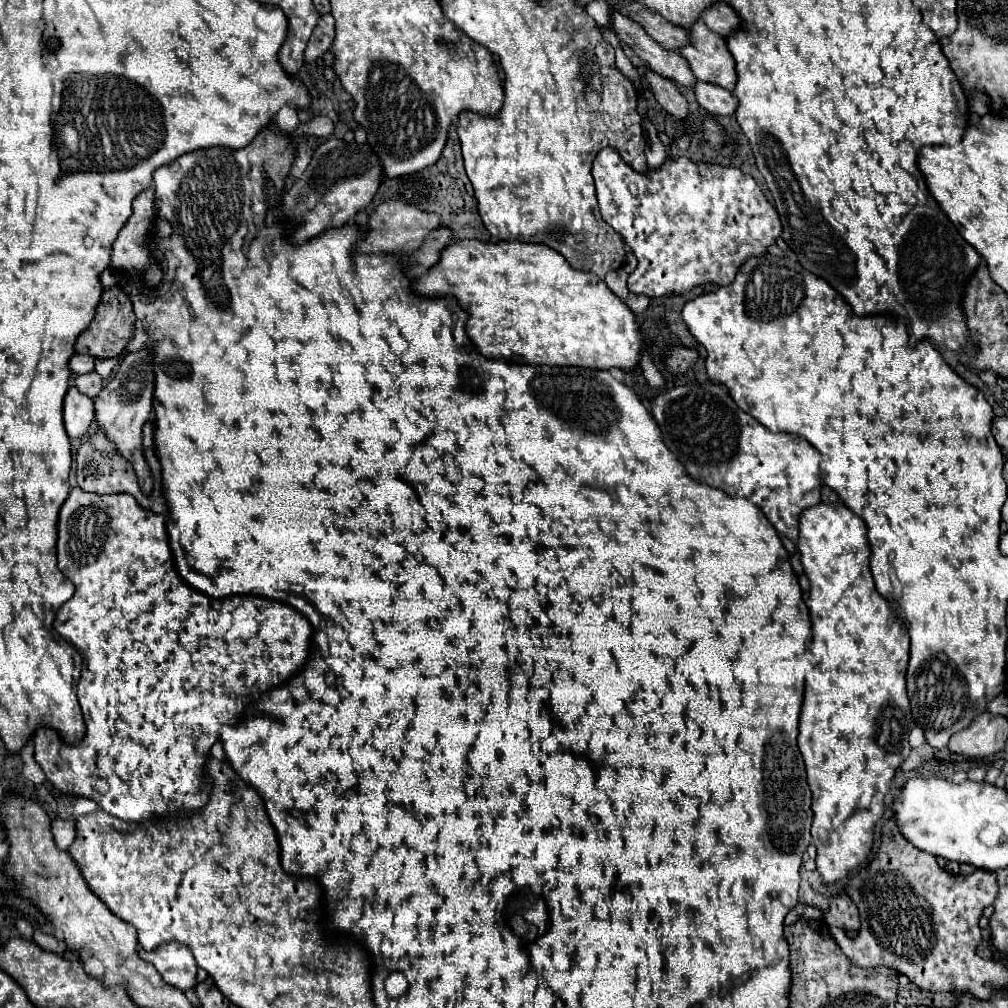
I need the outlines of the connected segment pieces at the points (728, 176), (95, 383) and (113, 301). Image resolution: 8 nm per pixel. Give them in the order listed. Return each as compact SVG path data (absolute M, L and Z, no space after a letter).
M605 147L601 149L601 153L595 157L593 161L593 177L595 177L595 187L597 187L597 199L599 199L599 209L601 209L601 215L605 219L607 225L611 225L615 231L619 231L619 235L625 239L625 243L633 249L635 257L637 257L637 269L629 275L629 291L633 293L641 293L641 295L647 295L647 297L661 297L665 293L675 293L675 291L687 291L687 289L693 289L697 285L703 285L703 283L717 283L717 285L729 285L737 271L739 271L739 265L749 259L749 257L755 257L755 255L763 255L767 251L769 245L773 245L781 233L781 221L779 221L779 215L775 211L775 207L765 199L765 195L761 193L761 189L757 187L755 179L751 175L745 175L741 169L737 167L721 167L721 165L707 165L707 163L695 163L687 157L677 157L677 159L671 159L671 161L665 161L665 165L659 169L659 171L649 171L647 175L641 175L637 171L633 171L619 155L615 149L611 147Z
M89 373L89 375L79 375L75 377L75 383L73 383L83 395L87 397L95 397L99 393L99 389L103 387L103 379L97 375L97 373Z
M111 287L109 291L103 291L101 305L97 307L97 313L85 333L79 335L75 343L77 353L89 353L91 357L97 359L111 359L117 357L125 351L131 335L133 335L133 323L135 323L135 313L129 295L121 287Z

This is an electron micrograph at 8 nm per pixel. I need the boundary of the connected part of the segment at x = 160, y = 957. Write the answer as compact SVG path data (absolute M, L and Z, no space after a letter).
M179 941L163 943L159 945L159 949L141 953L141 957L151 961L161 973L161 977L169 981L169 985L179 987L181 991L187 991L197 985L197 963L191 951Z

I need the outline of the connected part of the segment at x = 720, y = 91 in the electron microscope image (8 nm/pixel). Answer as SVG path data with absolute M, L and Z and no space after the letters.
M699 81L695 85L695 97L697 97L699 105L711 115L729 117L737 109L737 99L733 97L733 93L723 89L723 87L719 87L719 85Z

